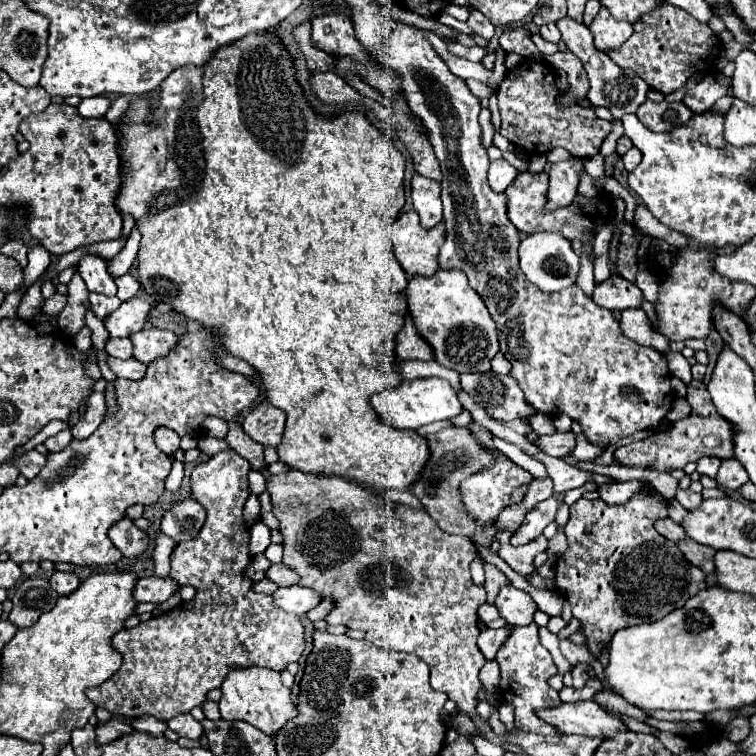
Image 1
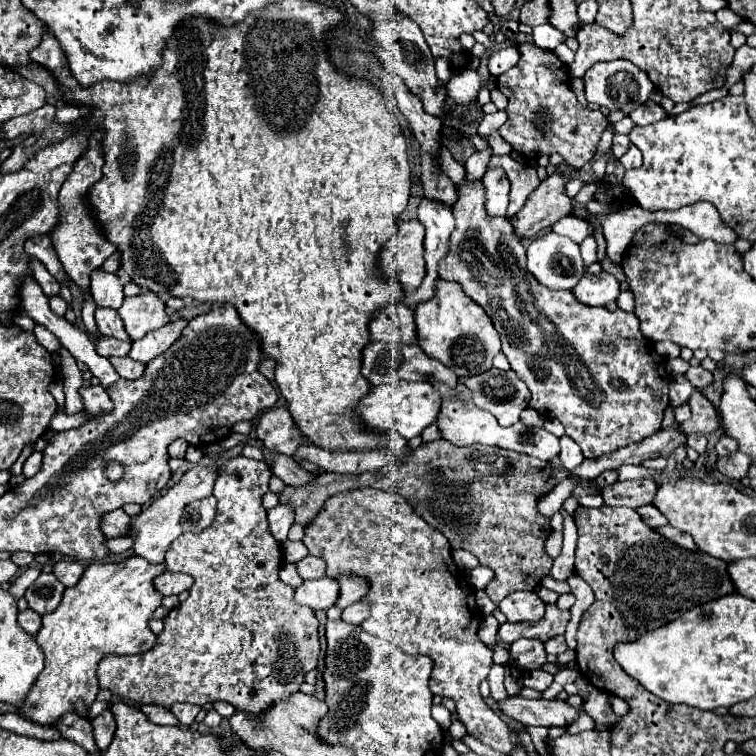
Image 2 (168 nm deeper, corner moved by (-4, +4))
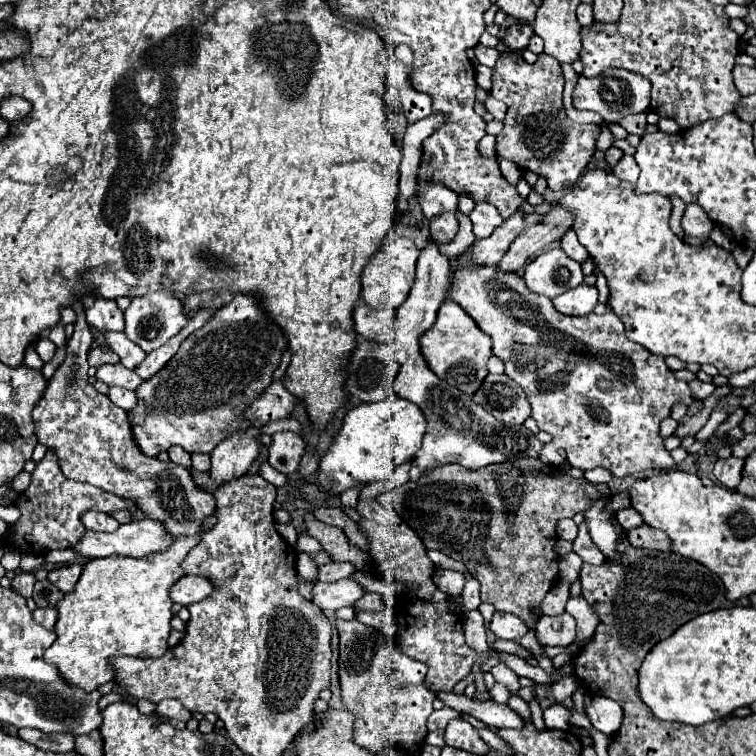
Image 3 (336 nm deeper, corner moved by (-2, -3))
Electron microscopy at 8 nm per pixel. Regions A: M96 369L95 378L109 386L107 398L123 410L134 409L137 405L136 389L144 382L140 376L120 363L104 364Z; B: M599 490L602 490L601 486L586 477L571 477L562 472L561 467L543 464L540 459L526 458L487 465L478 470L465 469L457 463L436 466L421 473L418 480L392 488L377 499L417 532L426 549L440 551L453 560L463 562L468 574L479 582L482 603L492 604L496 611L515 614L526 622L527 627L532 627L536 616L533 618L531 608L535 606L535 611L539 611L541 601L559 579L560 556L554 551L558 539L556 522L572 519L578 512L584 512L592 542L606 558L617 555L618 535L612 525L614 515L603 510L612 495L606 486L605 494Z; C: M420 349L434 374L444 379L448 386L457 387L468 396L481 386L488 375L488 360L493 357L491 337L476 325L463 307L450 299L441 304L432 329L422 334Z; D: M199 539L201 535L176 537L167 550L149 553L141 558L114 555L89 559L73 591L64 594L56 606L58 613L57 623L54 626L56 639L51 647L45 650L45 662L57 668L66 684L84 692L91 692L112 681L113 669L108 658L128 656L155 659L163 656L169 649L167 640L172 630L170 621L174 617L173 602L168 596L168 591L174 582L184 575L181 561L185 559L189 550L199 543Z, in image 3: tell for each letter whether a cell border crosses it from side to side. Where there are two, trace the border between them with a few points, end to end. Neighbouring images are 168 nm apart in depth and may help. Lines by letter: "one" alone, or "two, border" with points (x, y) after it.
A: two, border (109, 386), (119, 385), (135, 391)
B: two, border (607, 499), (605, 497), (599, 498), (583, 511)
C: one
D: one

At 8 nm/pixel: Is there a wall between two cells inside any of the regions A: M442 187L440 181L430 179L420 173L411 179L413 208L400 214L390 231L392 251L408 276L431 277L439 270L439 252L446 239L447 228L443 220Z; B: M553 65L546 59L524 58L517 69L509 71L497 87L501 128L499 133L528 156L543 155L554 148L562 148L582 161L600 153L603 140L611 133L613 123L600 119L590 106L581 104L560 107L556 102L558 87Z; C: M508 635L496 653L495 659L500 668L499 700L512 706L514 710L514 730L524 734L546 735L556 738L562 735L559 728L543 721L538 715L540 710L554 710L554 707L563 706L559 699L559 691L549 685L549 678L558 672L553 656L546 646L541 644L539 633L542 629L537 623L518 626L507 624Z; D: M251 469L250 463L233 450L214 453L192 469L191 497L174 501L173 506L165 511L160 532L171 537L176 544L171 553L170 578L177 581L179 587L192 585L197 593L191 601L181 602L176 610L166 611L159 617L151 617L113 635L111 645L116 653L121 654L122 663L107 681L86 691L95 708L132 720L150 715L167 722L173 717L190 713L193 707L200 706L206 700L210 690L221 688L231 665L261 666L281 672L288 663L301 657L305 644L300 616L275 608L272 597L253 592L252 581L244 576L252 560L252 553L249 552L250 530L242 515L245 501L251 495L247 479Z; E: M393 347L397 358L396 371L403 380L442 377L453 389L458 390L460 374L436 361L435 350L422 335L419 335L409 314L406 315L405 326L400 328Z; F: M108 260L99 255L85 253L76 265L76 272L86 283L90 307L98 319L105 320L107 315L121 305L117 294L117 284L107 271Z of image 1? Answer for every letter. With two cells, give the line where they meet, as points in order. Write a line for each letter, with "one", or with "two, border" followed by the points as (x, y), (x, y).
A: two, border (413, 208), (416, 210), (420, 222), (424, 226), (429, 227), (442, 220)
B: one
C: one
D: two, border (191, 497), (204, 508), (205, 520), (194, 538), (176, 544)
E: two, border (397, 359), (416, 359), (435, 360)
F: two, border (90, 292), (103, 292), (109, 295), (116, 294)

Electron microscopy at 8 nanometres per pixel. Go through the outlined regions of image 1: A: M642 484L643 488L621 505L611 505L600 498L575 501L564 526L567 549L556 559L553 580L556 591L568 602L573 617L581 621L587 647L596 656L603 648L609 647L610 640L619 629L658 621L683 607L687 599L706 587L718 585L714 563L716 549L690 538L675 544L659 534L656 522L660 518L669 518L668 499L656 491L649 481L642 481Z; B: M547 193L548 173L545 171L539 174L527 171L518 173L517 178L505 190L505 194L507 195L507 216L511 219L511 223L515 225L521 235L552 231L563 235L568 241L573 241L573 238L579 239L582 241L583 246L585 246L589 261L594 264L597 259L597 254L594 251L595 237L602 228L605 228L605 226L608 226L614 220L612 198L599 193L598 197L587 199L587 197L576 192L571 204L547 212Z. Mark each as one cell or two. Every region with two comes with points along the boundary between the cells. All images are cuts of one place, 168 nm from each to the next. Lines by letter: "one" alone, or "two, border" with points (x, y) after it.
A: two, border (676, 543), (684, 557), (702, 572), (707, 586)
B: one

